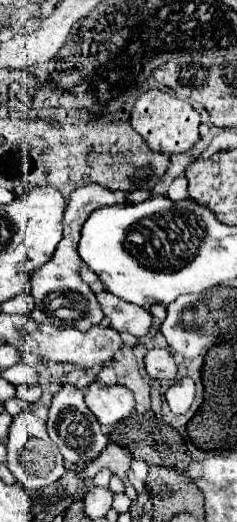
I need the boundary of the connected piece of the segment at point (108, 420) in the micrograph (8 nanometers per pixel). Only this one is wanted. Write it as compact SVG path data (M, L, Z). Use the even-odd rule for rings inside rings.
M95 382L87 388L85 402L103 426L111 426L123 418L129 418L135 408L133 392L123 384L103 386L101 382Z

